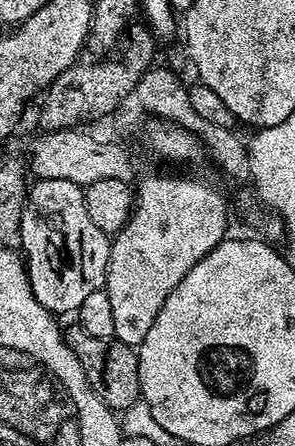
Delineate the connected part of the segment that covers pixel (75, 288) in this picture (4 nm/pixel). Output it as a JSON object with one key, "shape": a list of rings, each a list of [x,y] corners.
{"shape":[[[71,180],[34,181],[29,188],[29,198],[25,201],[25,211],[21,217],[19,246],[27,263],[31,292],[43,308],[47,308],[55,316],[72,315],[91,296],[91,292],[102,289],[105,285],[105,273],[109,267],[110,235],[99,232],[87,216],[85,191],[79,184],[71,184]]]}

